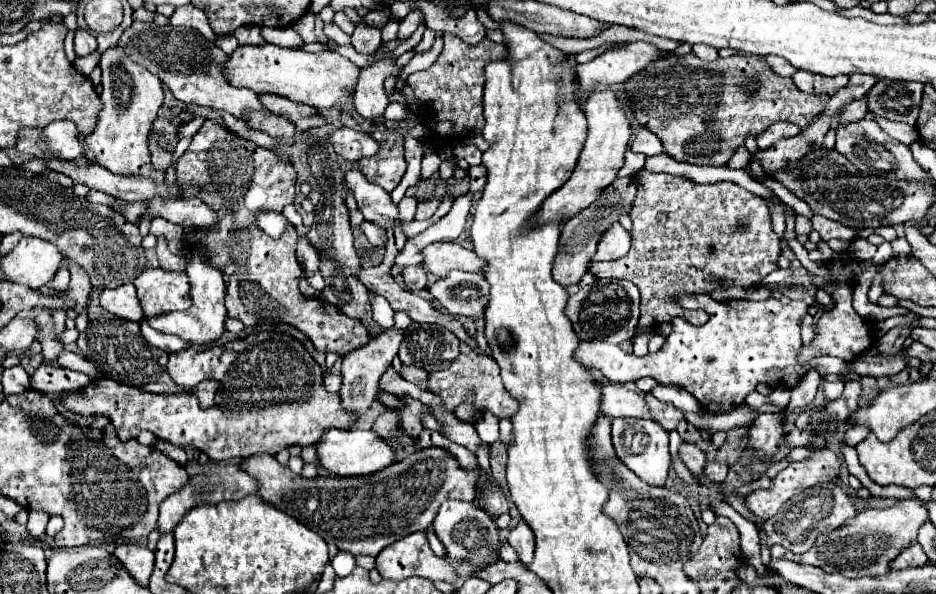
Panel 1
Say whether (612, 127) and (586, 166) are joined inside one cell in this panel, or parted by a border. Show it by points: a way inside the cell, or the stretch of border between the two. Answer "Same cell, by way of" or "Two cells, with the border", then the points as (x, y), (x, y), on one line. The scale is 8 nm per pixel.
Same cell, by way of (610, 133)

